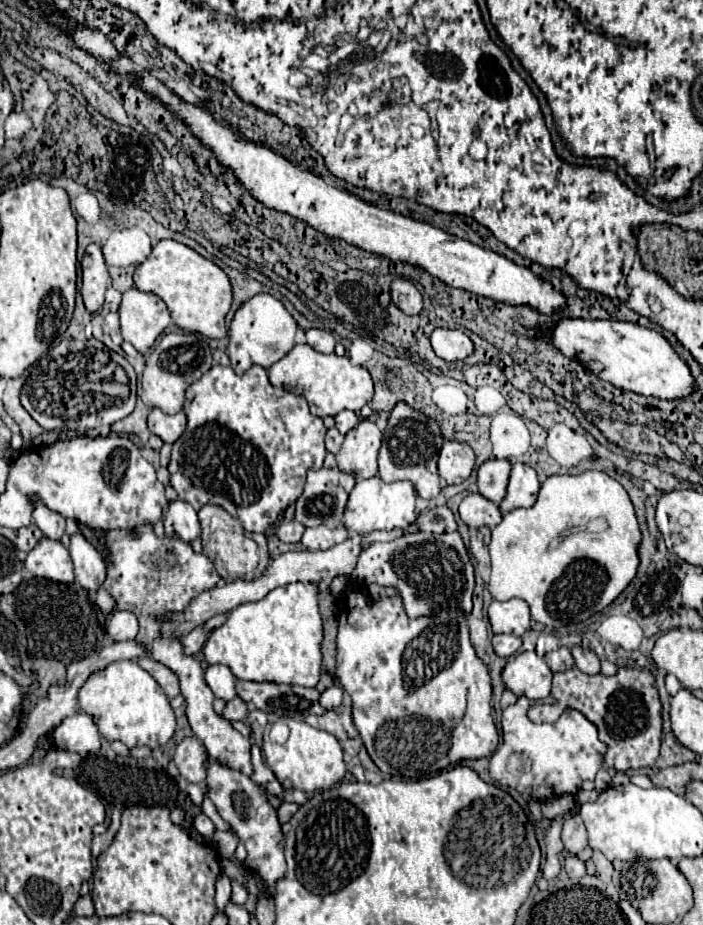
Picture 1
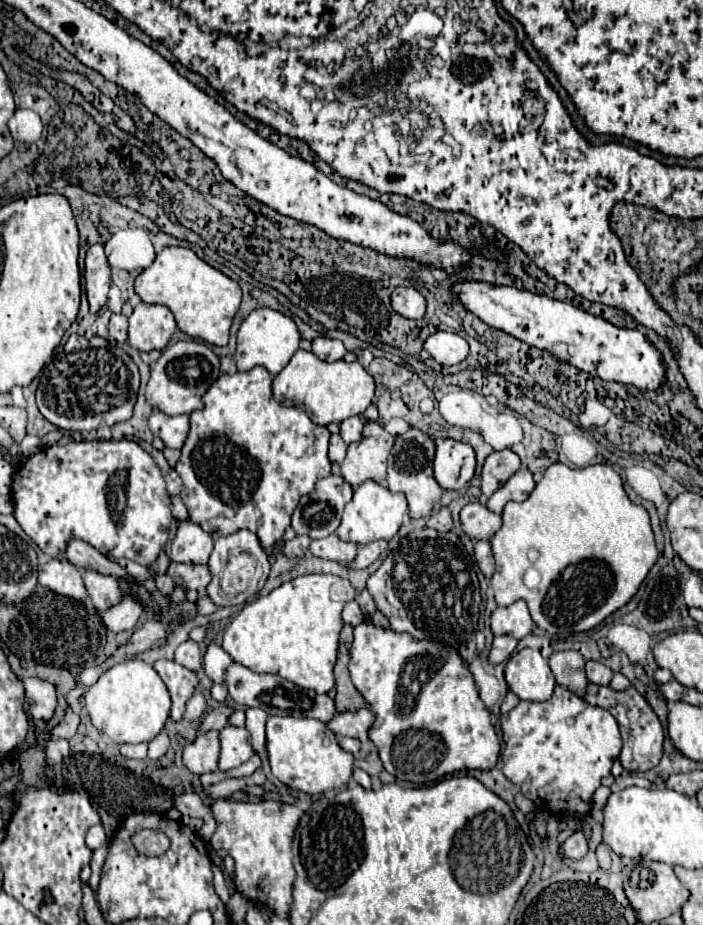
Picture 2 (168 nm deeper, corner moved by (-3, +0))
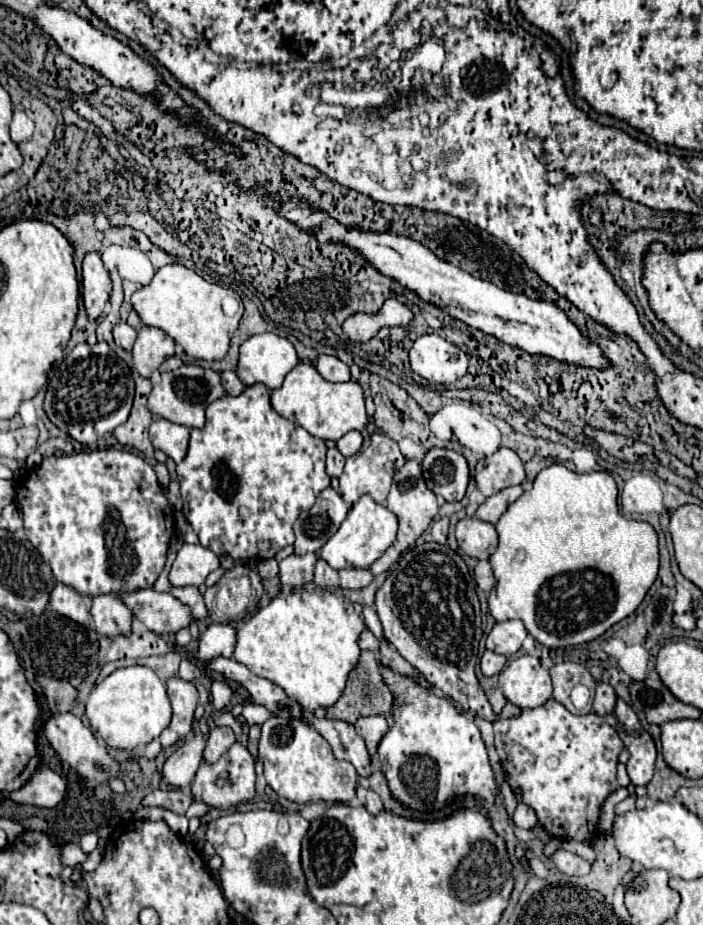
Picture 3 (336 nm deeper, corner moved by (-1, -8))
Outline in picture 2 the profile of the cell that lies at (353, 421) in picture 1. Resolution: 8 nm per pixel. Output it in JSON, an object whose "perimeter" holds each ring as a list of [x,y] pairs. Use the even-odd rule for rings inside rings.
{"perimeter":[[[352,416],[352,418],[346,418],[342,424],[340,424],[340,436],[346,444],[352,444],[356,442],[360,436],[362,436],[362,428],[364,428],[364,422],[360,416]]]}

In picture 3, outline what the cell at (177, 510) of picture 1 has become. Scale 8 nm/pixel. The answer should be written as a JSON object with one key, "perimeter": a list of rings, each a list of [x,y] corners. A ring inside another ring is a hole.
{"perimeter":[[[182,544],[170,570],[172,586],[200,586],[220,566],[218,556],[202,544]]]}

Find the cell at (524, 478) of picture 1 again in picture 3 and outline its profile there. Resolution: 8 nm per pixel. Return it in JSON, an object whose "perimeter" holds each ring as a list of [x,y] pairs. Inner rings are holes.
{"perimeter":[[[518,484],[518,486],[508,486],[508,488],[500,490],[498,494],[486,498],[486,502],[480,504],[480,508],[476,510],[474,516],[476,516],[478,520],[484,520],[484,522],[490,522],[490,524],[496,524],[498,518],[506,512],[506,508],[508,508],[514,500],[518,500],[518,498],[522,496],[522,492],[524,492],[522,484]]]}

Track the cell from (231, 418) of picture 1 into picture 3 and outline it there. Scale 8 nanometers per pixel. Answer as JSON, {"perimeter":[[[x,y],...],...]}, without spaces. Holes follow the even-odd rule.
{"perimeter":[[[254,384],[254,386],[246,386],[242,394],[238,396],[222,396],[218,398],[216,402],[212,402],[208,408],[206,408],[206,424],[204,428],[192,428],[190,432],[190,446],[188,446],[188,454],[186,458],[176,464],[176,472],[178,472],[178,482],[180,482],[180,492],[182,492],[182,500],[184,500],[184,516],[186,520],[192,524],[194,532],[198,534],[200,538],[200,544],[202,546],[208,546],[214,554],[222,556],[222,554],[228,554],[228,556],[234,556],[234,560],[244,560],[244,562],[250,562],[250,560],[268,560],[268,558],[274,558],[276,552],[280,548],[284,548],[286,544],[292,544],[294,542],[294,532],[292,532],[292,524],[294,520],[298,518],[298,514],[306,508],[312,508],[316,496],[330,486],[330,476],[326,474],[326,468],[324,468],[324,460],[326,460],[326,444],[324,440],[316,438],[316,436],[310,436],[302,426],[298,424],[292,424],[290,420],[282,418],[280,414],[274,412],[272,404],[270,404],[270,390],[264,386],[264,384]]]}

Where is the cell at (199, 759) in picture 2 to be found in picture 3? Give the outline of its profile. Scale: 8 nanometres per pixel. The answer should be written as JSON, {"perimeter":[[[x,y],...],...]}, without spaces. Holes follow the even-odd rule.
{"perimeter":[[[212,728],[210,734],[208,734],[208,742],[206,742],[206,748],[204,748],[204,762],[208,764],[214,764],[228,748],[230,744],[234,742],[234,732],[230,728]]]}

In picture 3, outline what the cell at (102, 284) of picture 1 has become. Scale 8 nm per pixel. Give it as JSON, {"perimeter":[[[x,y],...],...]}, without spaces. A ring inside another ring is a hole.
{"perimeter":[[[98,252],[86,254],[82,262],[82,298],[88,312],[88,320],[94,322],[104,312],[104,304],[110,296],[110,276],[102,264]]]}

